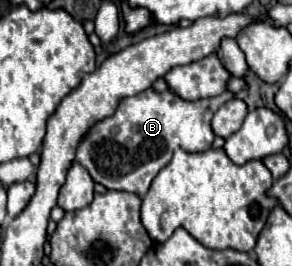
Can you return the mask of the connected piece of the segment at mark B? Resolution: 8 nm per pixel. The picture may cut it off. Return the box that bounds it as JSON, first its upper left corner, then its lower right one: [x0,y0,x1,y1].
[75,87,233,197]

